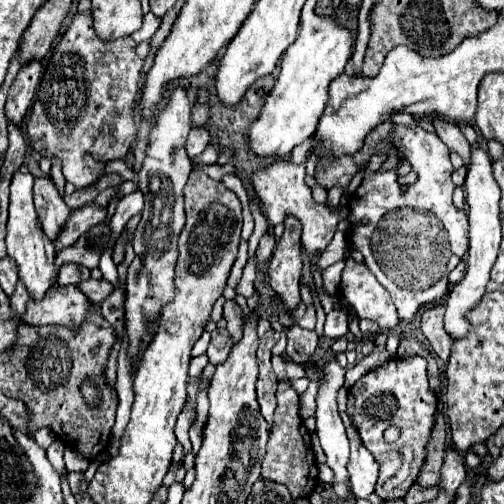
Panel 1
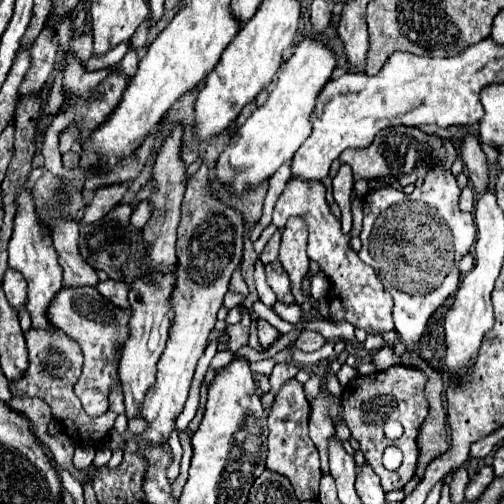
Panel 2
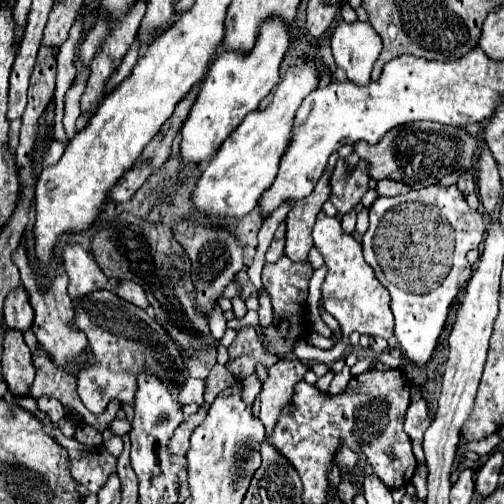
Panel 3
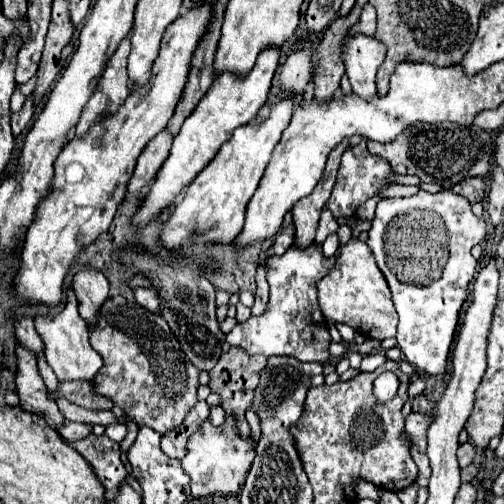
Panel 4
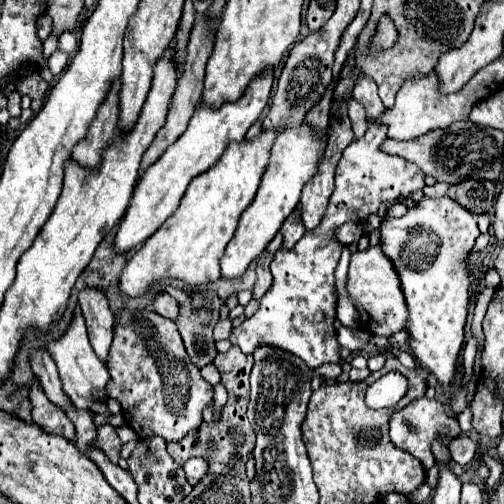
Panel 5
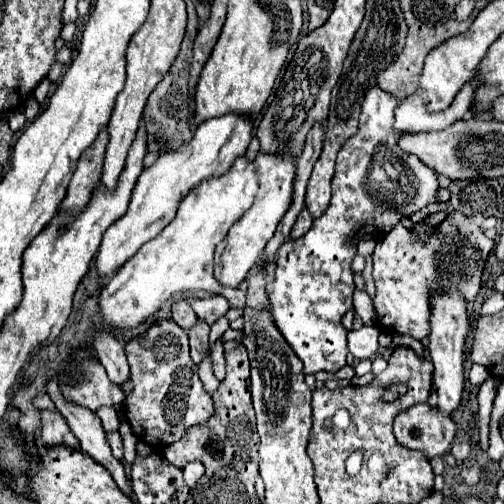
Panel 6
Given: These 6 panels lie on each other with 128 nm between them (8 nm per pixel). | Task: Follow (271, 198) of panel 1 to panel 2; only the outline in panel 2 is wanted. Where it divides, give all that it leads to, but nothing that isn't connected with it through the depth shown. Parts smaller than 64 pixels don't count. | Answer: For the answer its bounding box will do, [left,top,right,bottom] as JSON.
[272,178,394,334]

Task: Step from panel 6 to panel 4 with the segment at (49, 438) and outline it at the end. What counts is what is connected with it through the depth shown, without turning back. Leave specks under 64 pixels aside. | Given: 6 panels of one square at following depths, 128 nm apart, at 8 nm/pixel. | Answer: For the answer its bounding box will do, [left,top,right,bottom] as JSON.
[16,346,64,428]

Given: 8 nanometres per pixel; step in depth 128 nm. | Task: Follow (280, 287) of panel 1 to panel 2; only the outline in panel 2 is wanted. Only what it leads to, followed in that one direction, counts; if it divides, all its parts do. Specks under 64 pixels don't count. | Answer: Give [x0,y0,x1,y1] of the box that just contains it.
[278,218,308,304]

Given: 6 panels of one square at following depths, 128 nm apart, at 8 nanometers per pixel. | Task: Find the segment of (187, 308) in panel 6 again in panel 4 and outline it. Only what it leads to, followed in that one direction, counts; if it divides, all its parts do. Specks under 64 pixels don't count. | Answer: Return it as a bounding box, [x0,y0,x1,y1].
[134,288,160,314]

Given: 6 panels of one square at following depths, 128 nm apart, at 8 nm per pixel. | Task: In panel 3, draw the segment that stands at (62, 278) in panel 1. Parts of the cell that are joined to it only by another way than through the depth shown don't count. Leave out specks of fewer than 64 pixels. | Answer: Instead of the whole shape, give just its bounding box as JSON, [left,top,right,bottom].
[64,244,108,300]

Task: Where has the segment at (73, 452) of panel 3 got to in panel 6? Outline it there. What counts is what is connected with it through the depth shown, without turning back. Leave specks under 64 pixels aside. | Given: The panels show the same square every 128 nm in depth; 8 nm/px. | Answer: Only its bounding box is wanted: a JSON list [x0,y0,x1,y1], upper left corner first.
[106,432,122,460]

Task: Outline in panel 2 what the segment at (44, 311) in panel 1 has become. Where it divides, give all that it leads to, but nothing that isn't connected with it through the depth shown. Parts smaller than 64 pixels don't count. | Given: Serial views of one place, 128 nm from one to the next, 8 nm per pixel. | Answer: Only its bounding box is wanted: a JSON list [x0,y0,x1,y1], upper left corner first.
[48,288,130,418]

